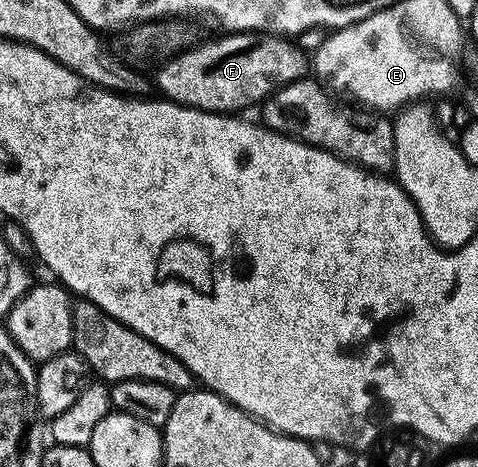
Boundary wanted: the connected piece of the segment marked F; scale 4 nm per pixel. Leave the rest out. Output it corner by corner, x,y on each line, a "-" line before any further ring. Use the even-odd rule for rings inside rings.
236,31
234,33
220,34
220,39
211,39
208,43
196,42
194,45
182,50
177,55
170,56
158,64
159,72
153,77
153,83
159,86
158,94
164,99
169,99
173,103
180,103
182,107
192,107
198,111
214,111
216,113
243,113
246,107
262,104
263,100
268,98
272,93
284,87
286,83
294,83
297,79
302,79
308,74
309,59
298,42
282,35
269,35
266,33
256,33
254,31

